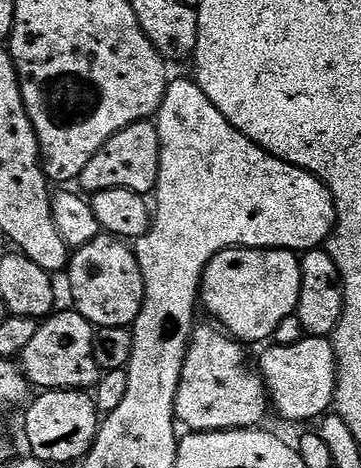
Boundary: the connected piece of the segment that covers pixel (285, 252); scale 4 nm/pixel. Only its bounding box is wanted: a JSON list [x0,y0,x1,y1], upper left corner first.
[199,249,301,342]

